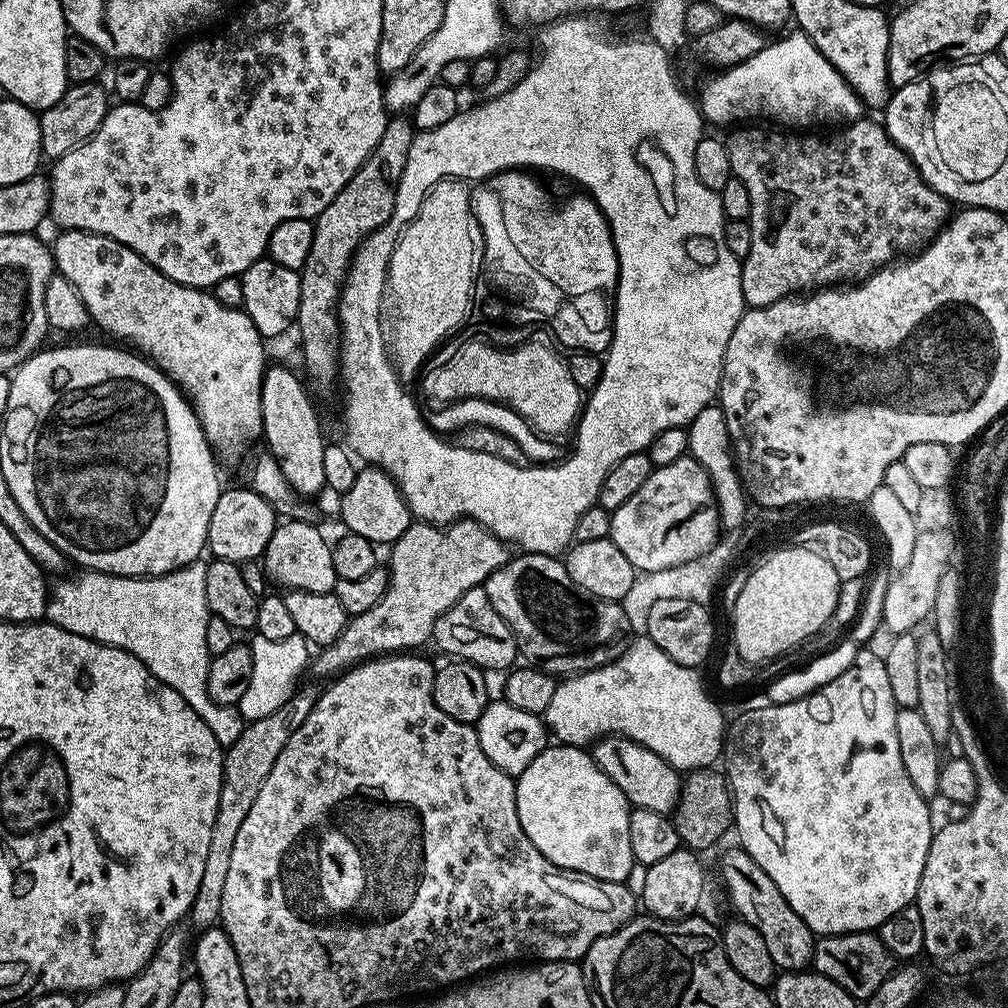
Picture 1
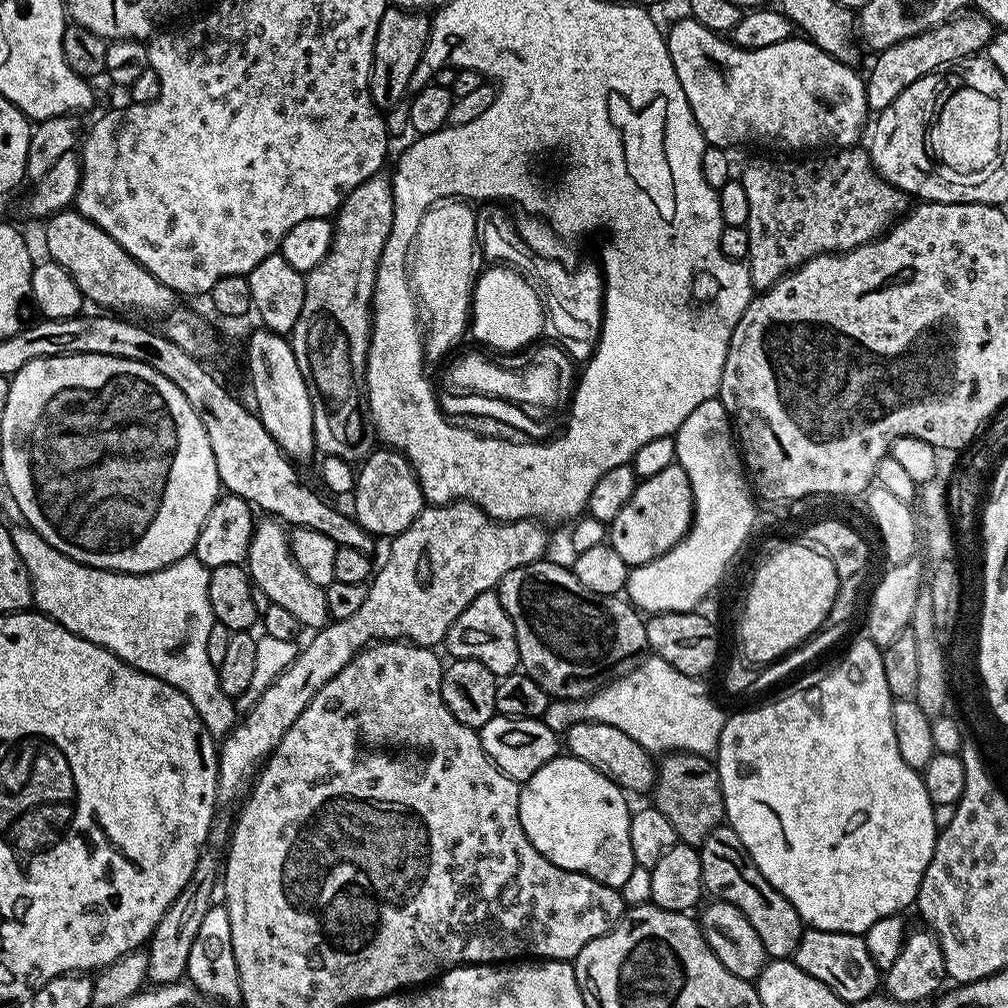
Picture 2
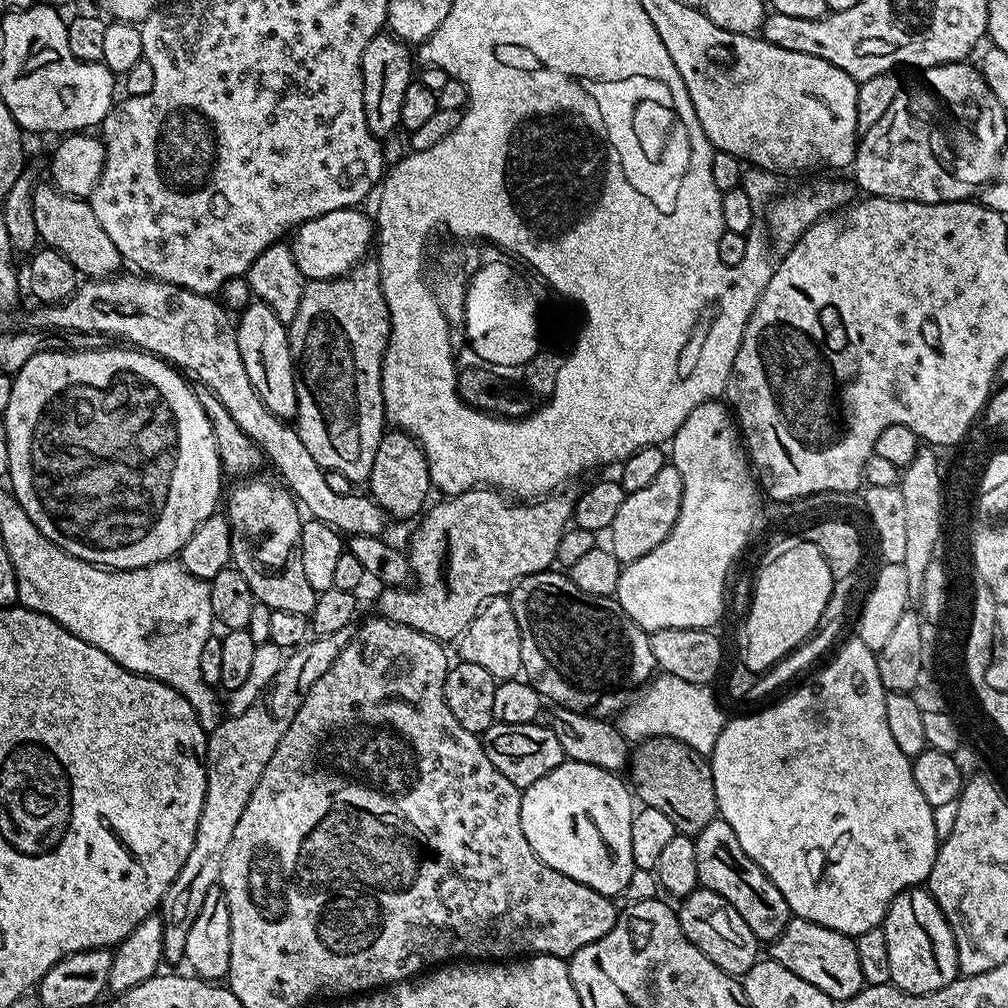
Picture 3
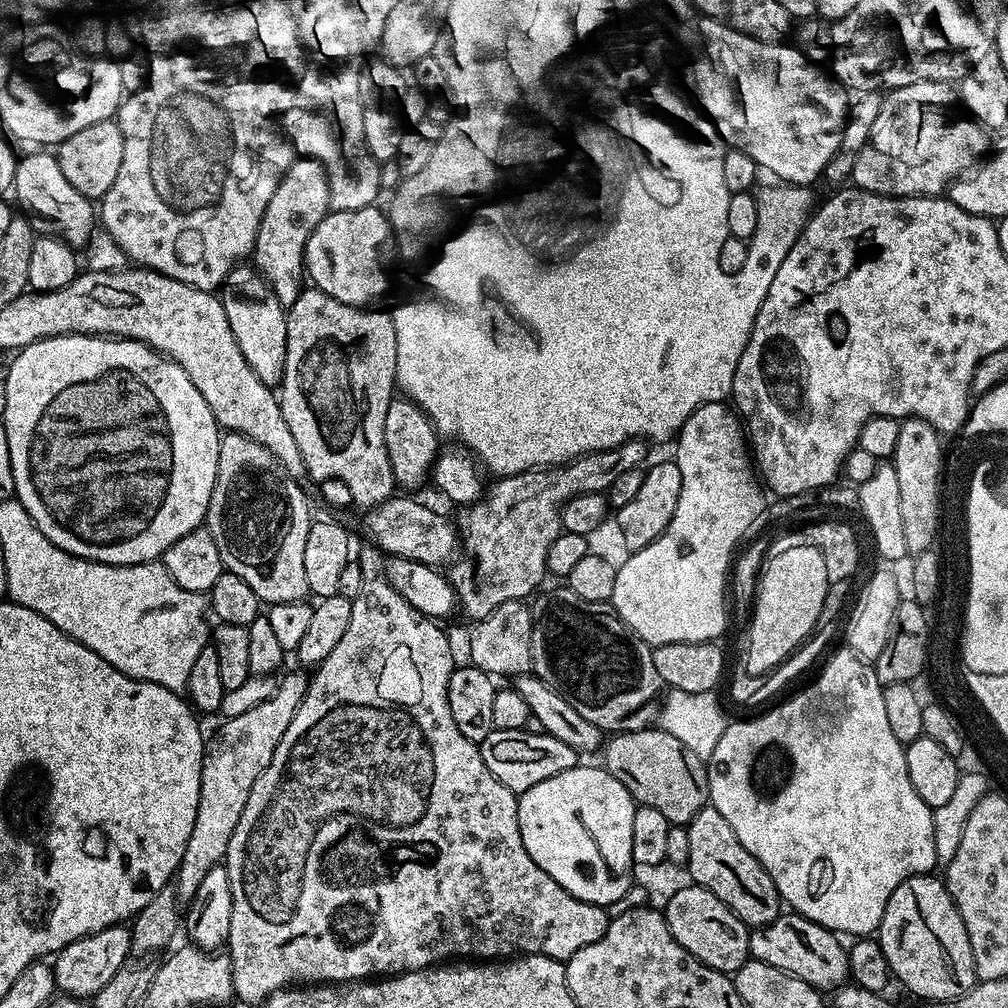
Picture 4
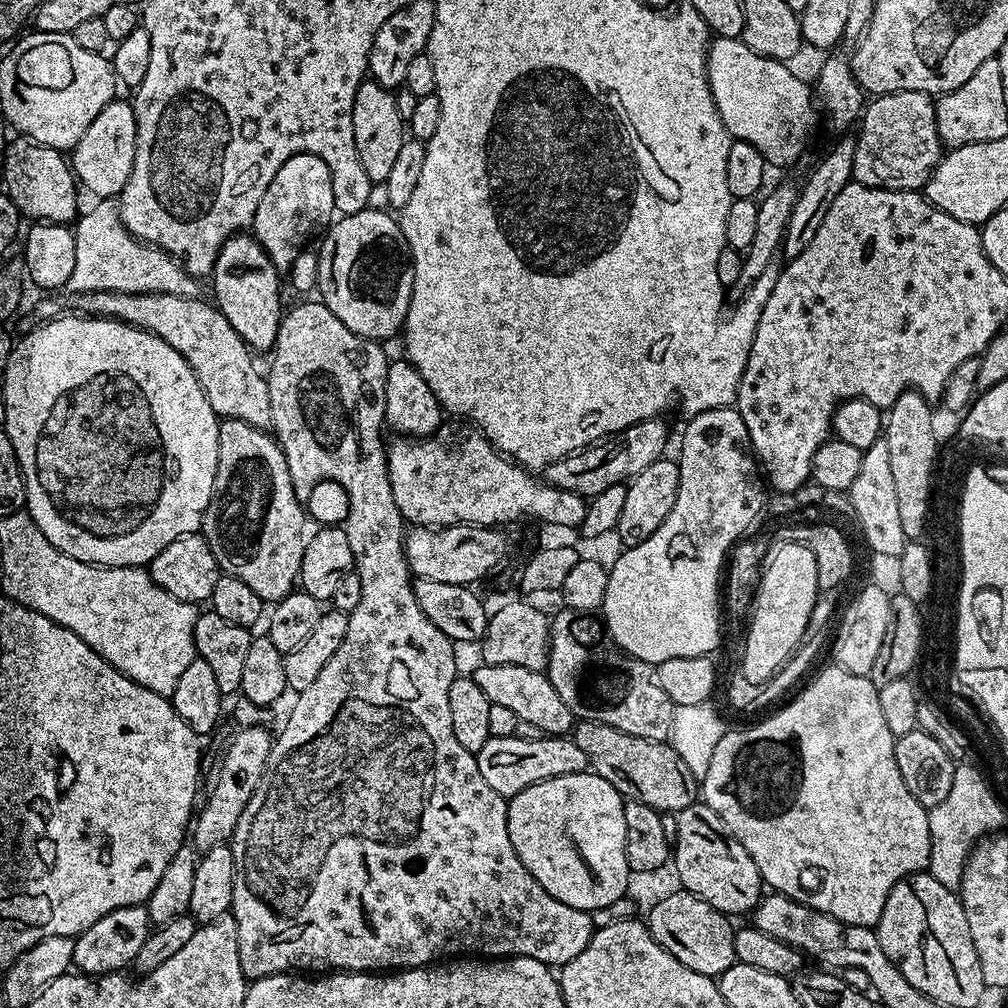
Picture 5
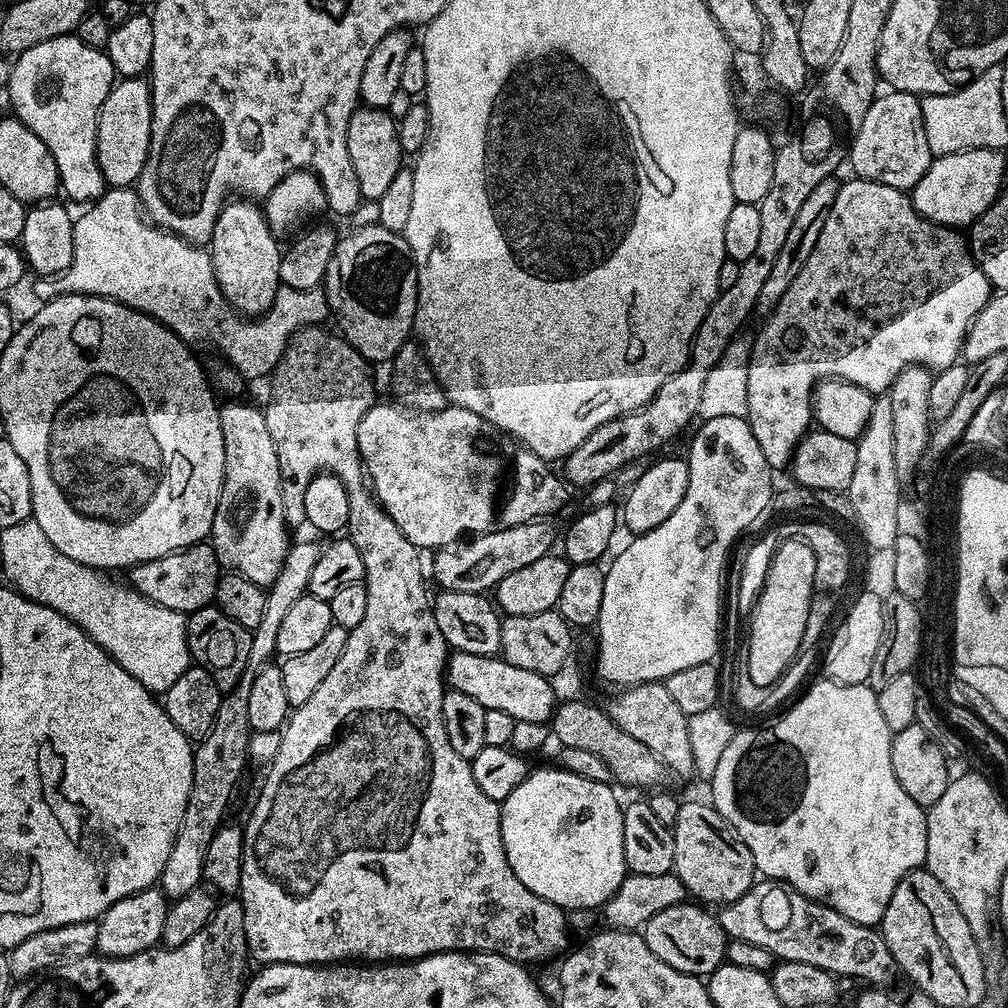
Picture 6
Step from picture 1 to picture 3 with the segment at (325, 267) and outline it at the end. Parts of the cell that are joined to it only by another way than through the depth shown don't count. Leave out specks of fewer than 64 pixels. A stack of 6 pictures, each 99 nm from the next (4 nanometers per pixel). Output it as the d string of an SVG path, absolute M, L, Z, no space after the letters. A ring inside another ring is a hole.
M365 258L354 265L345 276L333 280L309 280L302 290L302 302L298 305L298 314L294 314L294 322L288 325L288 341L292 351L292 361L296 367L296 389L298 390L298 410L294 417L294 427L298 438L302 438L302 446L306 446L310 458L318 462L325 472L346 474L353 482L367 481L370 470L374 466L374 454L378 454L378 442L386 431L384 418L384 399L382 398L382 362L388 339L392 333L390 326L390 310L386 306L386 298L380 281L380 262L376 258Z

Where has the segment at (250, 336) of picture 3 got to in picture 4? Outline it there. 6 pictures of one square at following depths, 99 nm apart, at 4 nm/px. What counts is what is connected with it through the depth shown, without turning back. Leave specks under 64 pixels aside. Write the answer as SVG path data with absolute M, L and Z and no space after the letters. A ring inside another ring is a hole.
M241 262L230 270L218 292L222 306L226 310L226 318L230 322L230 330L234 330L234 338L238 342L238 350L242 350L242 358L250 362L250 370L262 378L262 382L269 386L279 385L284 373L286 362L286 308L274 298L274 290L262 278L251 263Z

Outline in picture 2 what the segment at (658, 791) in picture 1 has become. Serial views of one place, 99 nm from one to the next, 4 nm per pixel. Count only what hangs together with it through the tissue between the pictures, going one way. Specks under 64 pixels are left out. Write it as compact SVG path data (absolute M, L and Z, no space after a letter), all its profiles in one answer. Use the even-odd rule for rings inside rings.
M580 720L576 724L570 725L568 731L563 733L562 740L568 743L567 755L578 758L586 762L586 766L594 766L606 778L623 788L625 793L653 791L656 782L657 761L653 753L647 752L630 734L622 734L622 730L617 730L615 726L605 724L589 724L586 720Z

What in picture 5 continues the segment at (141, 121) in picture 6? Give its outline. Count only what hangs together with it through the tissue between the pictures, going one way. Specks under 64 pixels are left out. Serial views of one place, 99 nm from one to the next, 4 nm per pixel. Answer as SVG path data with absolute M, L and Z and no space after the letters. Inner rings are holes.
M114 98L86 126L86 134L70 152L70 167L79 187L93 192L96 198L116 198L130 182L130 170L134 170L134 150L136 149L136 115L131 103L126 99Z

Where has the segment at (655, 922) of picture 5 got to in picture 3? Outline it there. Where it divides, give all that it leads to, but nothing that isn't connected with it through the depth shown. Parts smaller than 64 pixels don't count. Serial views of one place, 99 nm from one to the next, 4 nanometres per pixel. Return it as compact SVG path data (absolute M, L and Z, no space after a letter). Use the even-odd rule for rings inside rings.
M700 886L679 901L678 915L682 934L686 934L688 941L698 946L698 950L702 950L702 954L706 954L706 958L710 958L710 962L714 962L714 966L718 966L723 972L743 978L750 966L756 964L758 941L754 930L746 926L742 914L738 914L738 910L734 910L734 906L730 906L730 902L722 898L722 894L714 894L710 889Z

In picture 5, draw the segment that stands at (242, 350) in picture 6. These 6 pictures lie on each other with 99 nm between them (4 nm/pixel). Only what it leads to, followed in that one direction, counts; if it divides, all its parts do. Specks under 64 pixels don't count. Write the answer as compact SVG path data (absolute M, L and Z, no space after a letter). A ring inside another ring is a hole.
M104 198L75 221L74 231L74 270L70 273L70 282L67 291L72 294L82 292L121 292L122 294L146 294L157 292L158 294L174 294L175 296L197 297L199 281L186 271L183 264L164 252L154 244L145 244L144 241L130 234L120 217L120 209L111 199Z

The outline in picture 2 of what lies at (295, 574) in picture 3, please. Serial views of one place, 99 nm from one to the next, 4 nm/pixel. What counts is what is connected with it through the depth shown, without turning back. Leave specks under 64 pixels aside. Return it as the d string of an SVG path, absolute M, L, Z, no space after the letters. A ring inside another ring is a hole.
M275 518L261 519L257 523L250 542L246 561L248 575L251 576L253 585L266 594L270 604L283 606L289 614L294 614L294 618L298 618L298 622L305 629L319 630L330 620L326 606L326 594L323 588L310 582L306 574L302 574L298 562L294 562L292 557L288 538L289 533L281 521Z

